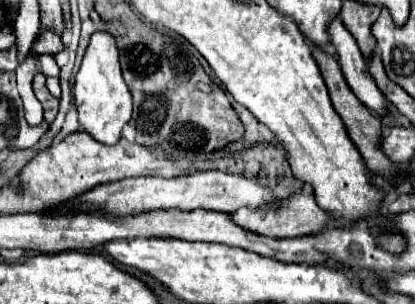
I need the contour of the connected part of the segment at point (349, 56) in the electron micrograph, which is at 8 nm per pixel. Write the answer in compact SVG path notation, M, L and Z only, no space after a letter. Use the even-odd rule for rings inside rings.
M335 19L333 25L329 25L329 33L339 53L339 65L347 85L367 109L371 109L379 117L385 117L389 113L389 103L375 85L365 59L361 57L361 53L357 53L357 43L353 41L353 37L349 37L349 33L345 33L341 19Z

